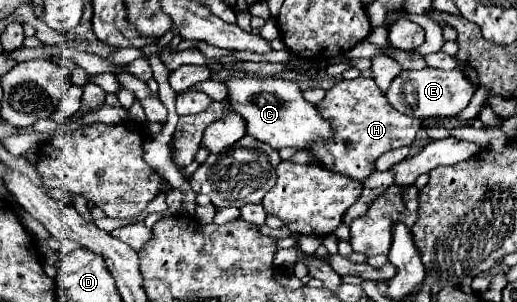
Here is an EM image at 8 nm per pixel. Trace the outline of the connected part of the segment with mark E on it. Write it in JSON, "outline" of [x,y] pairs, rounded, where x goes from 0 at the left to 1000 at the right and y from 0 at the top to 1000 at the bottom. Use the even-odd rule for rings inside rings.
{"outline":[[[820,222],[809,235],[778,235],[766,262],[758,262],[754,295],[747,301],[747,321],[766,368],[781,381],[801,381],[809,394],[886,381],[909,341],[913,315],[917,288],[913,275],[905,275],[897,242],[890,242],[886,228],[855,235],[836,222]]]}

